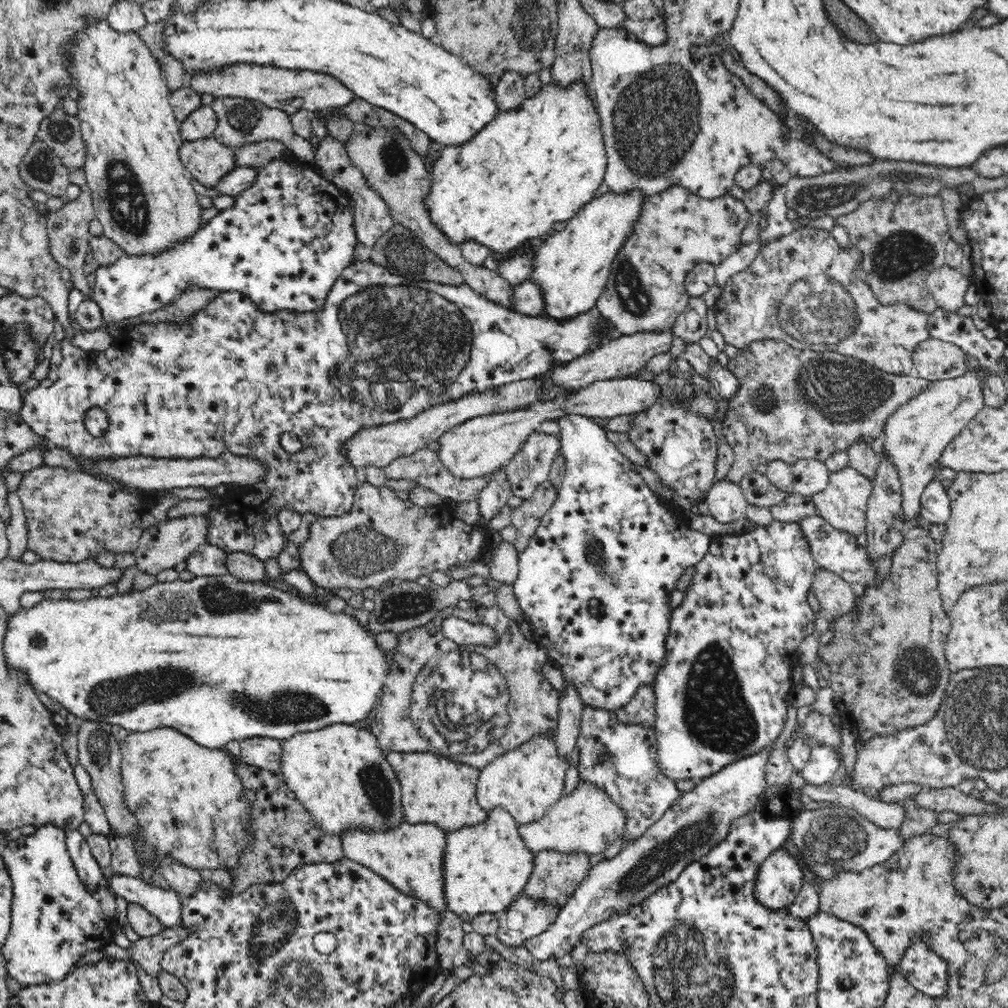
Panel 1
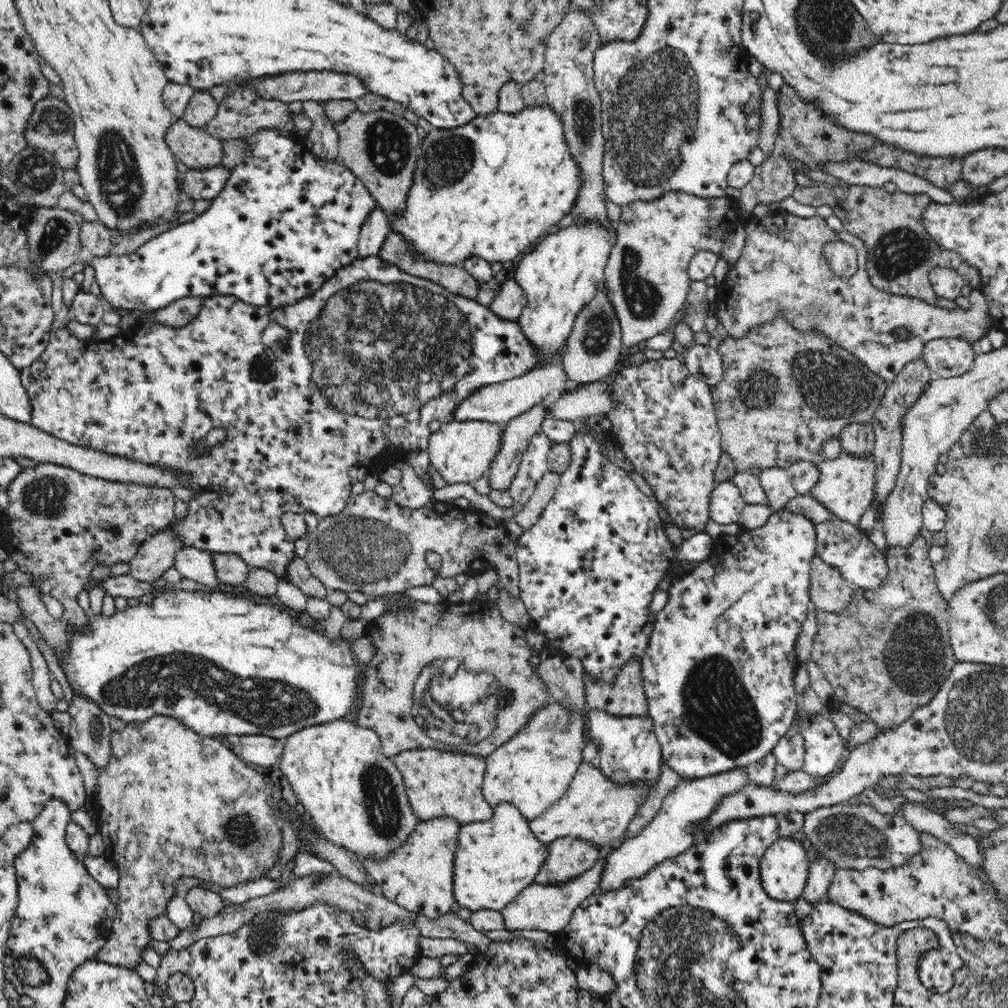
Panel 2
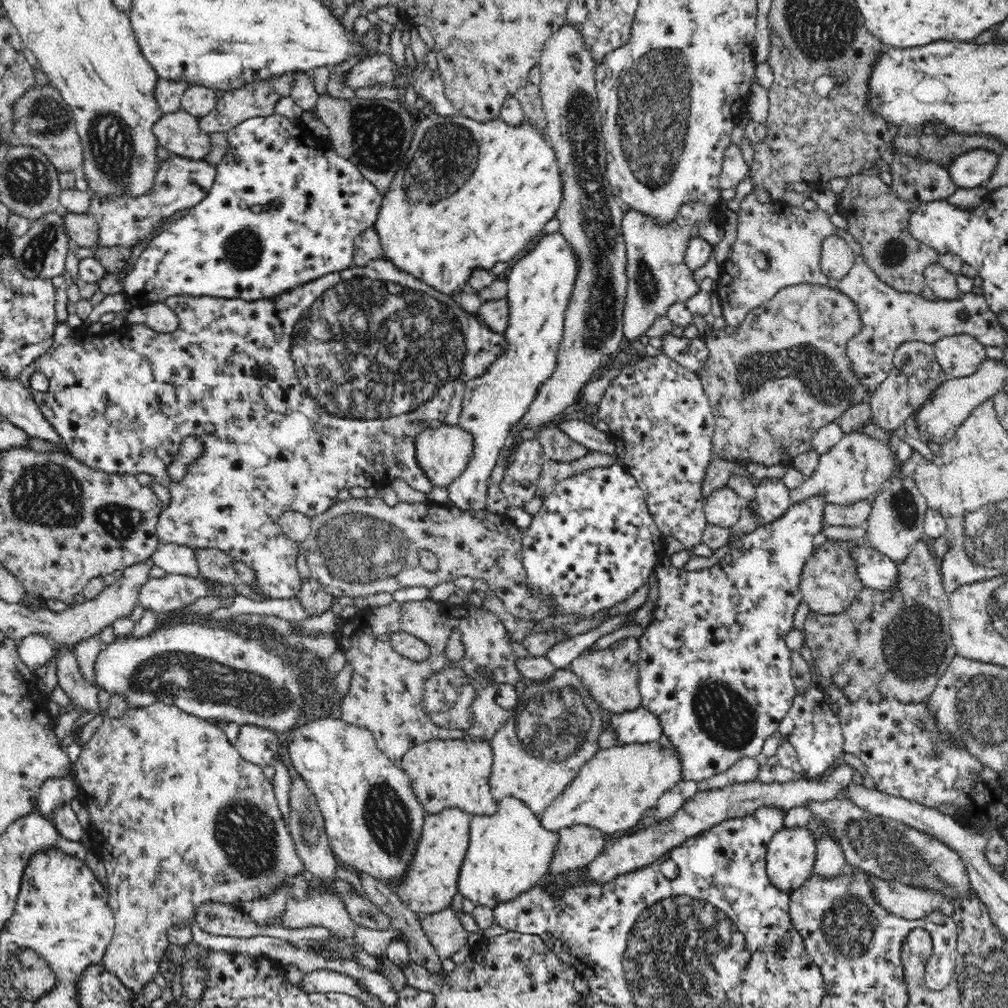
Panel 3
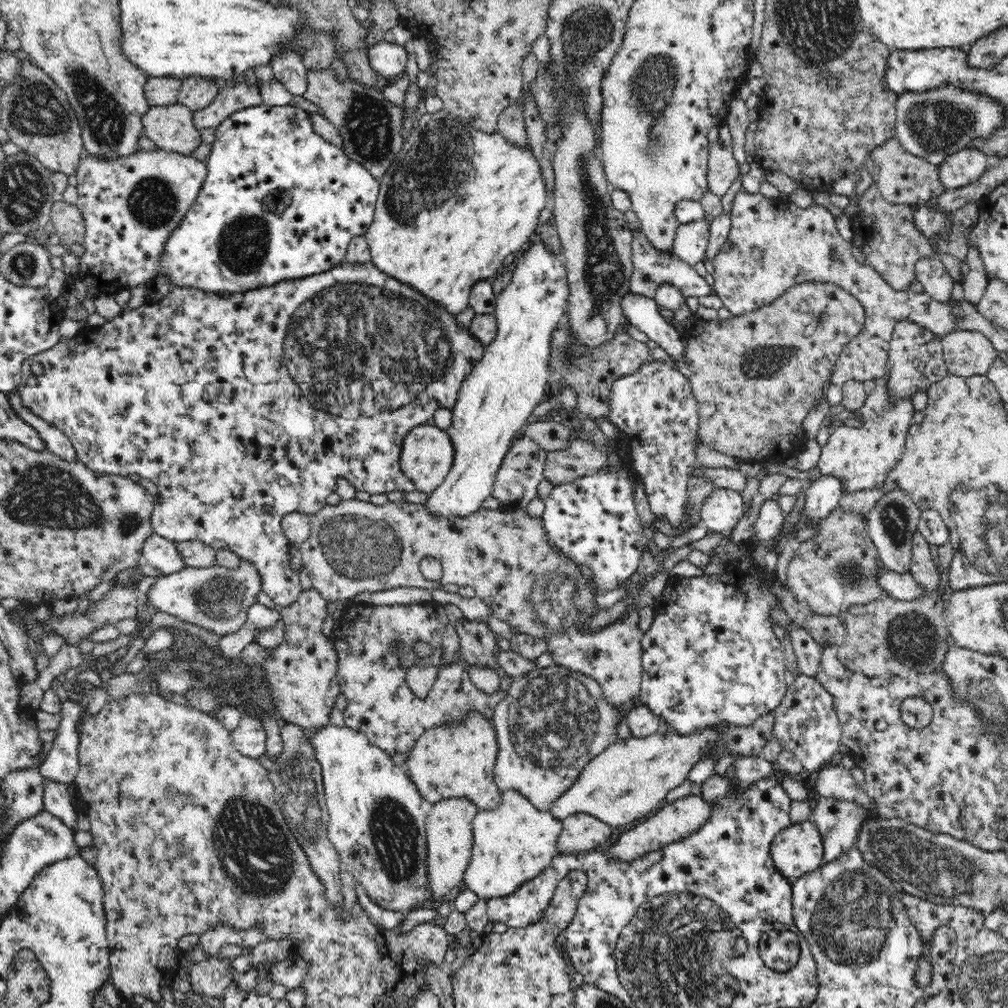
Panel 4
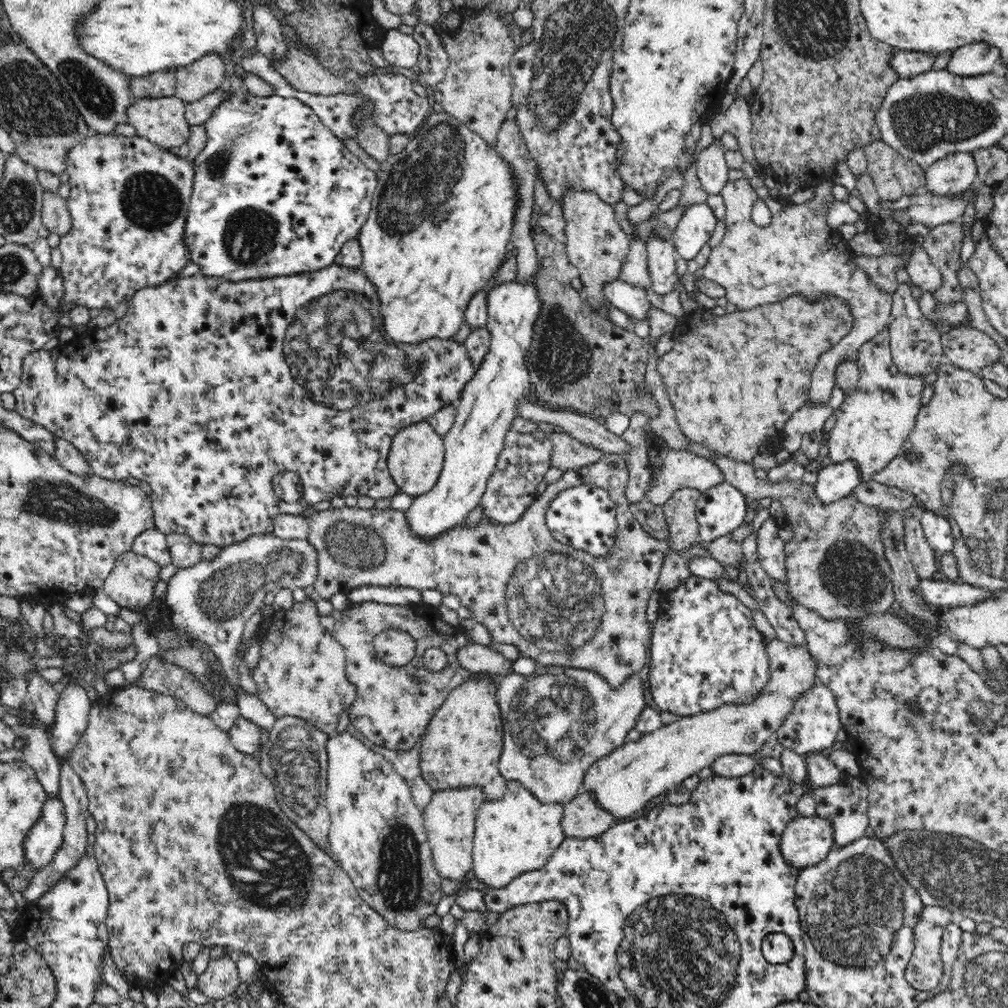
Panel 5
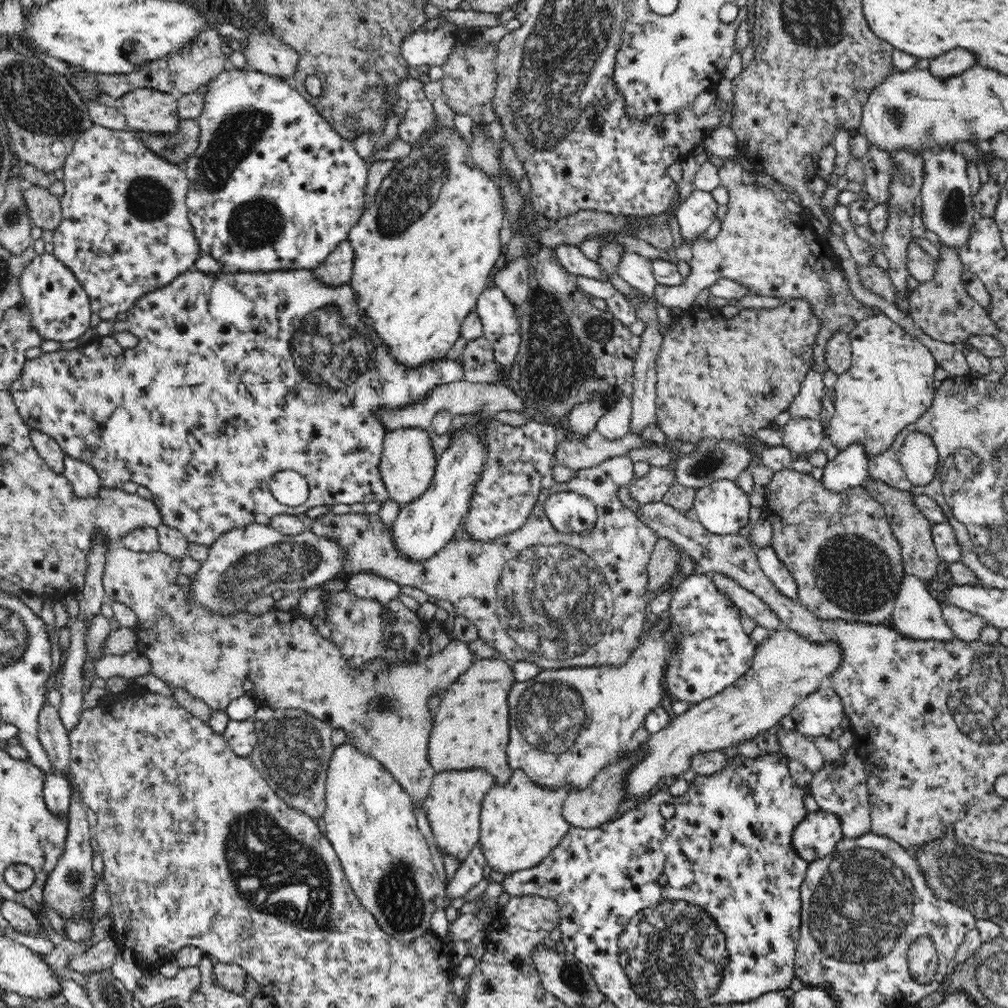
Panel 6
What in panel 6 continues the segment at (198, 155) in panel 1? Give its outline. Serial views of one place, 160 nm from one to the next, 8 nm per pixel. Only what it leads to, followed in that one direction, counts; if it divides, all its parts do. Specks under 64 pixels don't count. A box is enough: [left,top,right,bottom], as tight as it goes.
[115,88,179,135]

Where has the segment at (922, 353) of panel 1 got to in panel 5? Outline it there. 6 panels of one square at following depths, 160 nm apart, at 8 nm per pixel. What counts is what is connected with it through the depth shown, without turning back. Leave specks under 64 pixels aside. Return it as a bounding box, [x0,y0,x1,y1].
[941,326,1000,373]

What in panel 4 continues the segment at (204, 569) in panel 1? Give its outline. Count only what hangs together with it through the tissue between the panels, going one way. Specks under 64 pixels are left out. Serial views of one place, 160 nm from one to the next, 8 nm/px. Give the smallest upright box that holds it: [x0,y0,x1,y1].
[143,532,187,575]

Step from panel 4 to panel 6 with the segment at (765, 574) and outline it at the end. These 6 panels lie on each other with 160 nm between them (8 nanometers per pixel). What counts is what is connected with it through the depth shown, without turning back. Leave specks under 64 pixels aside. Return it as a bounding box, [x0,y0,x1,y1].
[662,444,869,706]

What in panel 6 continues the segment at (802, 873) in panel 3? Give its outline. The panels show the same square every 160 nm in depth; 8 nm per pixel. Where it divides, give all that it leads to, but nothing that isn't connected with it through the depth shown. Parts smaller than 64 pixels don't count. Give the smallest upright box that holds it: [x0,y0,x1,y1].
[790,811,842,863]

